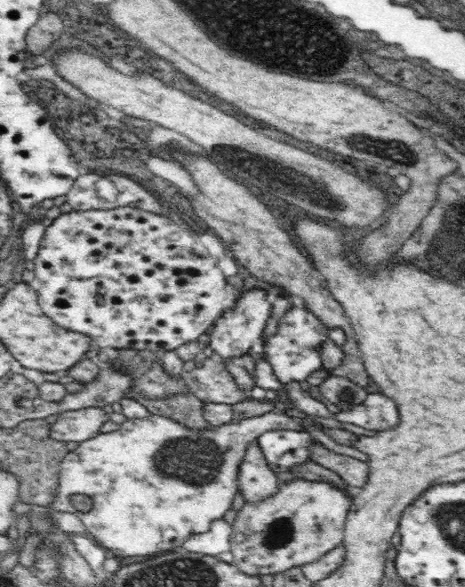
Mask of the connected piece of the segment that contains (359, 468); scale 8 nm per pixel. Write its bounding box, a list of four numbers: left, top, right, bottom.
[312,443,371,488]

